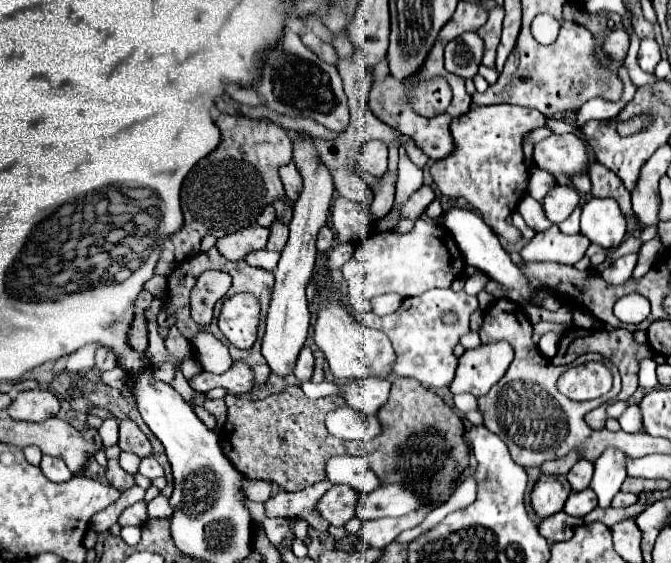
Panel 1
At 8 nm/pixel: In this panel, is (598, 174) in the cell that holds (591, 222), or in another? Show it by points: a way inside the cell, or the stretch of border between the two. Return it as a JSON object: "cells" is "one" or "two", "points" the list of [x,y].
{"cells":"two","points":[[590,197],[613,198],[619,204],[620,210],[625,214],[625,217],[628,218]]}

